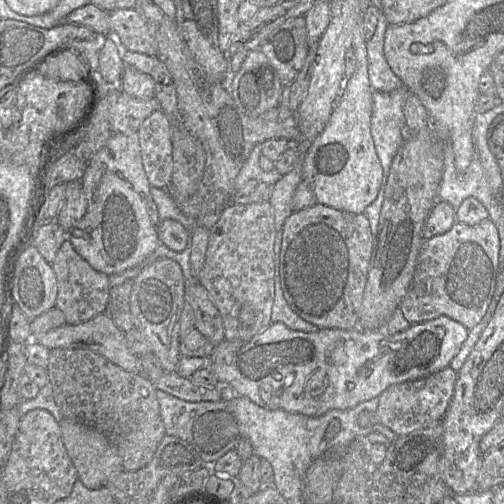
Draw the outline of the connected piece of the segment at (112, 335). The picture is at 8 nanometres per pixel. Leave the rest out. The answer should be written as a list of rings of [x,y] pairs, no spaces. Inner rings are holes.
[[[100,313],[79,324],[66,323],[42,334],[40,337],[35,337],[33,340],[50,350],[55,348],[89,349],[101,354],[107,360],[128,372],[142,373],[140,357],[129,349],[125,340],[125,333],[115,325],[107,313]]]

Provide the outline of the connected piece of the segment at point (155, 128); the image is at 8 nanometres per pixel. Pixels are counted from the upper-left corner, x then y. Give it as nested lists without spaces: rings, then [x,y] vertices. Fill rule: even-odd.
[[[159,108],[137,130],[143,167],[151,186],[167,189],[173,170],[170,120]]]

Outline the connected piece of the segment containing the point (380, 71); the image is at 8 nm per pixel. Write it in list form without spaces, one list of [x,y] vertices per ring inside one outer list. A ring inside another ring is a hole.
[[[380,9],[375,32],[366,42],[368,76],[373,91],[391,92],[403,86],[402,81],[391,70],[383,53],[384,36],[388,25],[383,9]]]

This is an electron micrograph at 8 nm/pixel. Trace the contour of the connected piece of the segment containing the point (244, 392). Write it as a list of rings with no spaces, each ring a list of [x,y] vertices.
[[[446,316],[411,325],[394,335],[360,328],[318,329],[306,333],[275,322],[238,349],[230,362],[215,362],[210,370],[219,383],[230,385],[235,395],[247,397],[262,408],[318,417],[333,409],[355,408],[362,402],[378,398],[392,385],[422,379],[447,368],[467,339],[468,332],[461,323]]]

